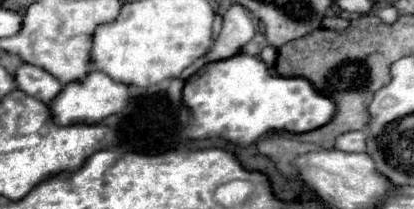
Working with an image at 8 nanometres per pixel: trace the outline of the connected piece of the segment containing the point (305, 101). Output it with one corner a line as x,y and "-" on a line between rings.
243,51
229,59
207,63
191,75
185,81
183,103
193,115
187,127
191,139
225,137
245,147
269,131
303,133
331,119
331,99
319,95
307,79
275,77
259,57

